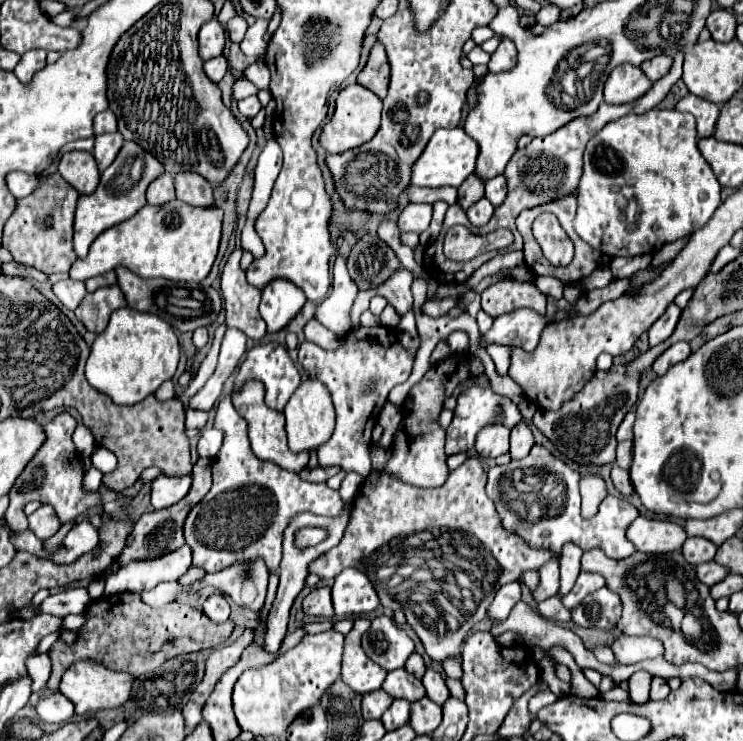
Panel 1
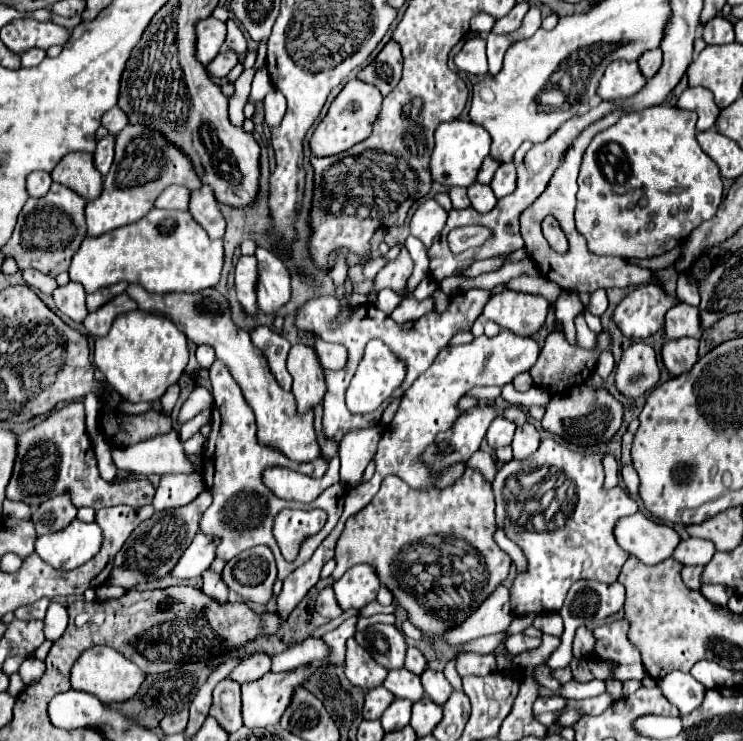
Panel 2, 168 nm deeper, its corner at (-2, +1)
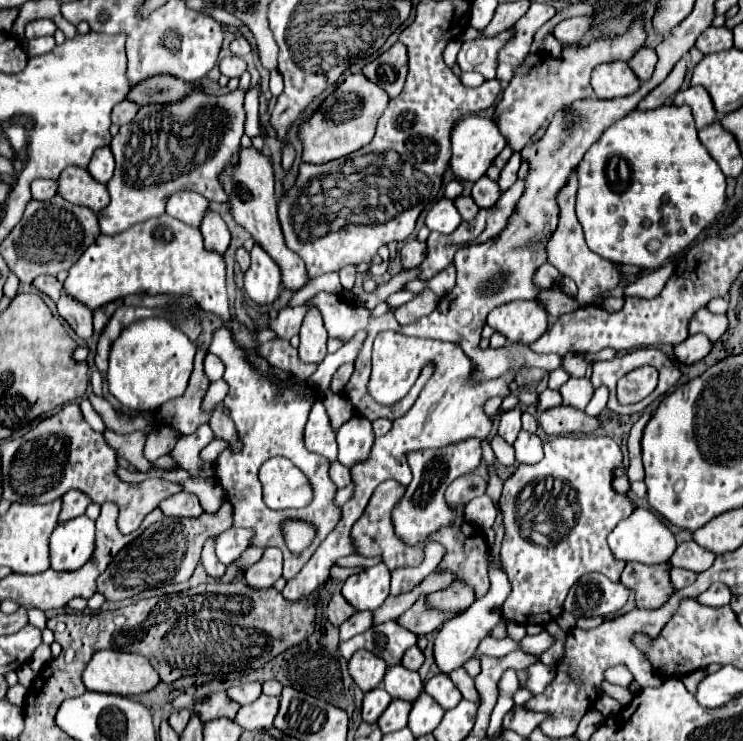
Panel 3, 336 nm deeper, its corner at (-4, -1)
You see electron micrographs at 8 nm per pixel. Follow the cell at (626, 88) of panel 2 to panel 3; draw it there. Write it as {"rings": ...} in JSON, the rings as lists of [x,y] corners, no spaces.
{"rings":[[[619,60],[599,64],[591,74],[591,86],[597,98],[621,98],[637,92],[641,82],[635,80],[629,64]]]}

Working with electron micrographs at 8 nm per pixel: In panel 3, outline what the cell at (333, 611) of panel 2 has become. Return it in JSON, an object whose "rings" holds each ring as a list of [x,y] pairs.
{"rings":[[[335,594],[331,600],[329,600],[329,606],[327,606],[327,618],[331,624],[335,626],[341,626],[347,618],[351,618],[357,610],[341,596],[341,594]]]}

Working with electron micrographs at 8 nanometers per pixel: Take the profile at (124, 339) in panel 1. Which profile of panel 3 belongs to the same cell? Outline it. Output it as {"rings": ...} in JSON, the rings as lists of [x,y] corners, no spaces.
{"rings":[[[147,318],[127,326],[111,346],[107,384],[121,406],[135,412],[153,412],[169,400],[183,396],[193,370],[195,346],[185,334],[163,318]]]}

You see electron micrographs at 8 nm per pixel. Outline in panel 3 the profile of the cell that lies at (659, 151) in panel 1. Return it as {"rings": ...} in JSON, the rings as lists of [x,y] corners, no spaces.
{"rings":[[[671,104],[671,106],[659,106],[655,110],[635,110],[635,112],[627,114],[623,120],[617,120],[587,150],[587,154],[583,156],[583,160],[581,160],[581,164],[577,168],[577,178],[579,178],[579,190],[577,190],[575,212],[577,212],[577,218],[579,218],[581,226],[583,226],[587,246],[595,254],[599,254],[601,258],[605,258],[605,260],[611,260],[611,262],[617,262],[617,264],[639,266],[643,270],[661,268],[661,264],[665,264],[669,258],[673,258],[675,254],[687,250],[701,236],[701,232],[709,224],[713,224],[715,218],[725,210],[725,176],[723,176],[721,168],[715,164],[715,160],[709,156],[709,152],[703,148],[703,144],[699,142],[697,128],[695,128],[693,116],[691,116],[691,108],[687,108],[687,106],[673,106]]]}

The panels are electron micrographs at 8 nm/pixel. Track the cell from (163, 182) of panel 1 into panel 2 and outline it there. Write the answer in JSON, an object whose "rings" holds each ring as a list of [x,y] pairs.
{"rings":[[[167,186],[159,198],[155,200],[157,208],[175,208],[175,210],[187,210],[189,204],[189,190],[183,186]]]}

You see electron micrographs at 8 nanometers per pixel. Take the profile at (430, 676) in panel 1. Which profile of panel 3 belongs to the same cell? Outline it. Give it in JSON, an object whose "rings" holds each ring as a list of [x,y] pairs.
{"rings":[[[443,674],[433,676],[433,678],[425,684],[425,692],[427,692],[429,696],[433,696],[445,710],[457,706],[457,704],[461,702],[461,698],[463,698],[461,692],[459,692],[459,688],[451,682],[451,678],[449,678],[449,676],[443,676]]]}

